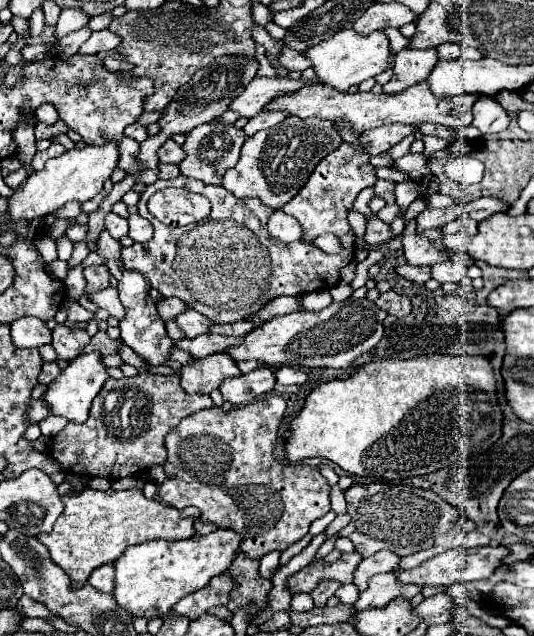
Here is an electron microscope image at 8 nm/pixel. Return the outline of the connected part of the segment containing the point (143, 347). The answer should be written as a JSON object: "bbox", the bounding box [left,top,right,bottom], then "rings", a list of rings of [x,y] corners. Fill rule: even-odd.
{"bbox":[97,231,171,365],"rings":[[[107,231],[101,233],[99,237],[99,243],[97,243],[97,253],[101,257],[107,259],[107,267],[109,267],[109,273],[113,277],[117,277],[119,285],[119,297],[121,297],[121,303],[125,307],[125,317],[121,319],[119,323],[119,329],[121,329],[121,339],[123,343],[127,343],[137,355],[141,355],[149,365],[163,365],[163,361],[167,361],[169,357],[169,351],[171,351],[171,339],[165,331],[165,323],[163,319],[159,319],[159,313],[157,313],[157,307],[155,307],[155,301],[151,301],[149,297],[149,283],[147,279],[143,279],[143,275],[139,275],[137,271],[127,271],[121,267],[119,263],[119,251],[121,251],[121,243],[117,239],[113,239]]]}

